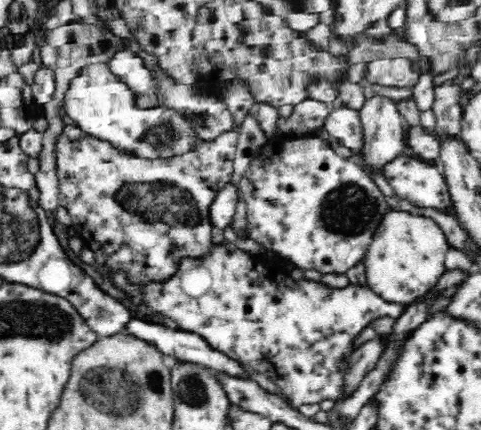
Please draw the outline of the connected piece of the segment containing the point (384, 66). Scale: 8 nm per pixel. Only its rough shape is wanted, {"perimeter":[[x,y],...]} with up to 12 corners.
{"perimeter":[[407,58],[368,62],[363,78],[377,86],[412,88],[419,75]]}

